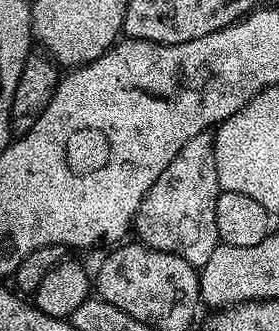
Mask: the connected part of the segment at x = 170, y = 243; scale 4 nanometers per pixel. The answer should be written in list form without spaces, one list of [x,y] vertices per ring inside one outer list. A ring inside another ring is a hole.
[[[209,131],[201,132],[184,142],[176,158],[168,162],[160,178],[156,178],[143,198],[132,225],[133,231],[138,231],[137,239],[150,248],[162,248],[176,254],[201,270],[212,250],[220,243],[216,230],[216,198],[219,191],[214,136]]]

